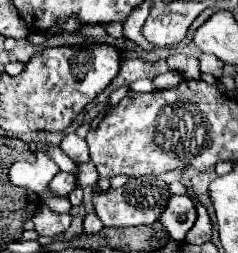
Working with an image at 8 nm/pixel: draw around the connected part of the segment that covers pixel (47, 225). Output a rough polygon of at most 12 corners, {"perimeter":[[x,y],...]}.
{"perimeter":[[44,204],[34,212],[38,236],[58,236],[72,216],[58,216]]}

